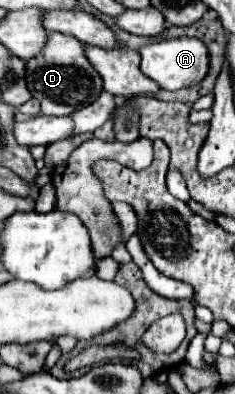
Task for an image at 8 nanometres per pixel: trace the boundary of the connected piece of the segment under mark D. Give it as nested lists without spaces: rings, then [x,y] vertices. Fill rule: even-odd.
[[[49,33],[43,51],[25,63],[25,81],[29,93],[41,101],[43,115],[71,115],[73,111],[93,103],[101,93],[101,77],[89,65],[81,51],[83,43],[71,35]]]

